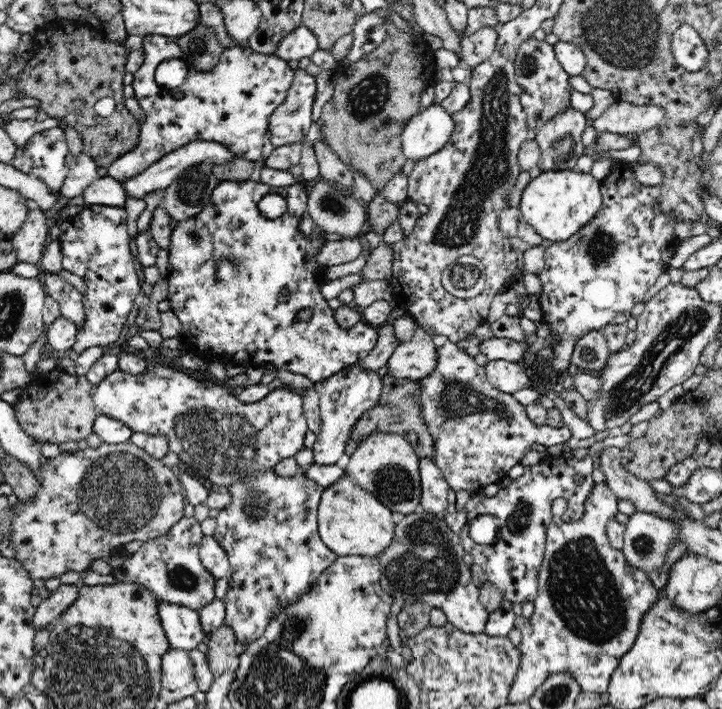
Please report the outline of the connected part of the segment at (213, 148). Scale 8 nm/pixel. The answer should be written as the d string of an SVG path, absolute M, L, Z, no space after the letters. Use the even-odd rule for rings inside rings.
M193 141L166 154L144 172L129 178L123 185L128 197L143 199L148 192L167 189L182 171L194 168L197 164L222 164L238 157L222 144Z

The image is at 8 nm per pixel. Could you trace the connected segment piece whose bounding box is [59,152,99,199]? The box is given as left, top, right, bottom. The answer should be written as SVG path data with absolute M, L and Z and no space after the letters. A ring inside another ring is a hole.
M85 153L74 156L65 180L60 188L60 196L74 198L80 196L98 178L96 161Z

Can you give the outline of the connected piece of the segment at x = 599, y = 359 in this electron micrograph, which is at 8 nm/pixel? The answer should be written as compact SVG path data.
M598 330L584 332L575 343L571 365L576 371L600 373L609 360L609 349L604 335Z

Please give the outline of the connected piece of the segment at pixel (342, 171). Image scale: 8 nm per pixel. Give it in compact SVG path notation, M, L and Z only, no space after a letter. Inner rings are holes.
M320 138L311 145L315 148L321 178L333 180L342 186L354 184L354 177L352 177L349 166L341 161L341 158L330 149L330 146L326 145Z

